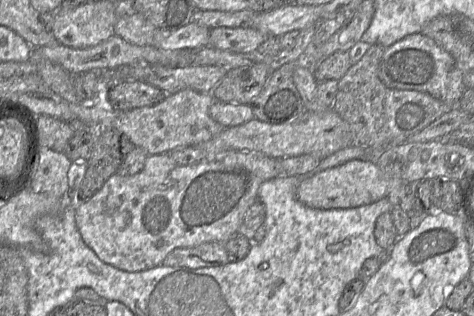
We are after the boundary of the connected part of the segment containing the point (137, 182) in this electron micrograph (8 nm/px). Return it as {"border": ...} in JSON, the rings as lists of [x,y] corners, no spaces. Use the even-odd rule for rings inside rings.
{"border":[[[169,153],[147,156],[143,169],[132,176],[113,174],[90,198],[75,203],[75,221],[85,244],[103,262],[127,272],[157,267],[174,249],[206,242],[225,243],[238,232],[247,209],[258,200],[263,181],[247,169],[206,160],[190,166],[177,165]]]}

